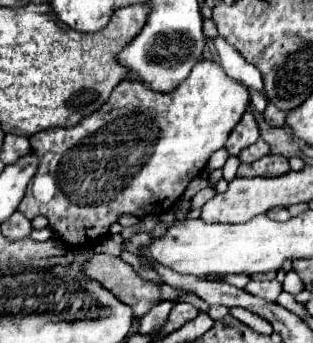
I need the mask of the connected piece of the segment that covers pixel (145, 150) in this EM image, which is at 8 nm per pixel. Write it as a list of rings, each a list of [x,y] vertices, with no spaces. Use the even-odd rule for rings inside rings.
[[[205,59],[193,67],[189,77],[173,93],[165,95],[145,89],[139,81],[123,79],[107,103],[93,111],[93,115],[81,119],[77,127],[55,127],[41,131],[29,139],[31,147],[35,147],[35,155],[39,157],[39,167],[17,209],[27,219],[45,215],[49,219],[49,227],[53,229],[53,237],[73,247],[87,247],[107,237],[109,227],[117,223],[121,215],[135,215],[141,219],[147,215],[161,215],[165,211],[171,211],[191,179],[201,175],[209,157],[225,145],[229,133],[239,123],[247,105],[247,87],[227,77],[219,63]],[[43,175],[51,175],[57,185],[57,193],[50,200],[36,200],[33,195],[33,180]]]

